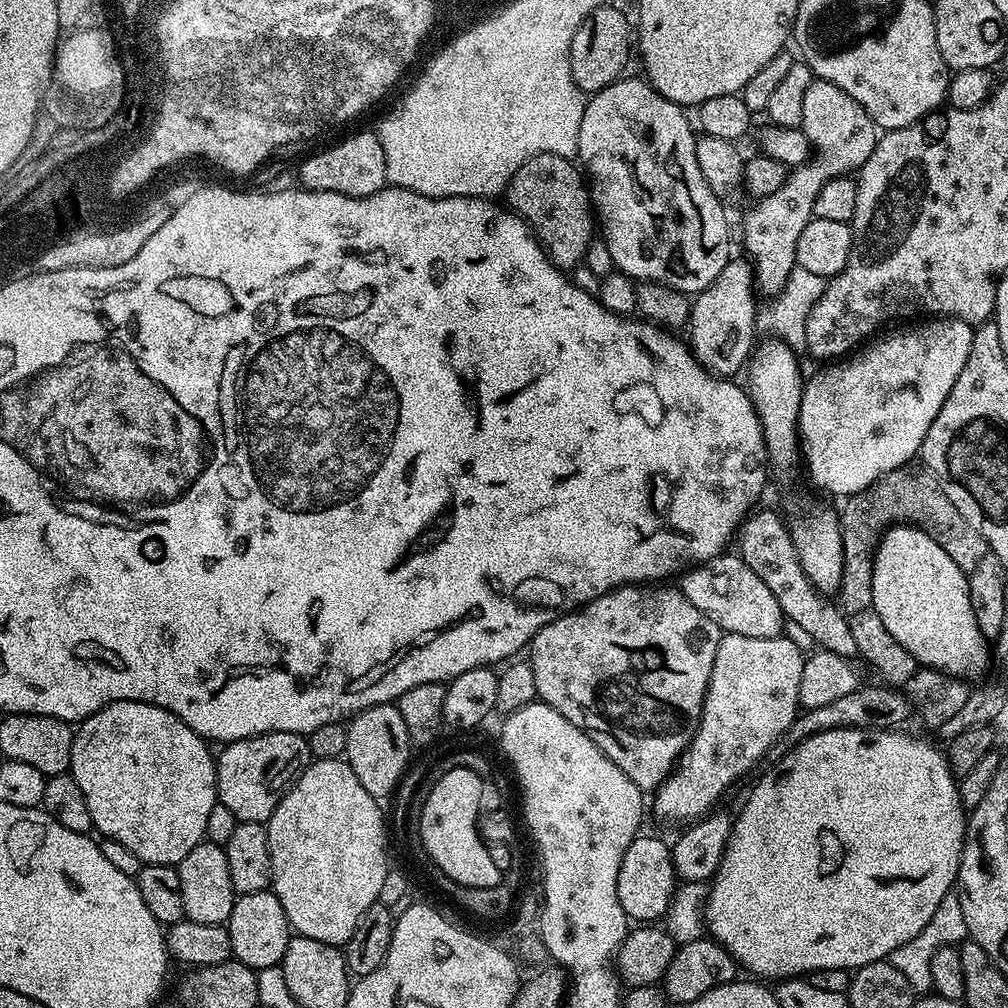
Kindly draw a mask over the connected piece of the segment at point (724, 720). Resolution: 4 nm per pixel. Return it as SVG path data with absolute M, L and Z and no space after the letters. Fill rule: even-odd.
M724 634L720 637L720 645L718 646L718 654L714 654L714 670L710 674L710 682L706 690L706 698L704 706L700 709L700 725L696 731L696 736L692 740L692 747L687 748L682 755L675 768L672 769L659 788L655 789L653 798L650 800L650 808L656 811L656 816L660 820L669 820L672 824L680 824L679 826L687 825L689 822L695 822L711 813L717 807L716 804L720 800L720 795L727 790L731 784L736 784L760 759L771 753L772 747L775 744L781 743L786 734L786 730L796 721L798 709L800 708L800 687L802 686L802 666L804 665L806 656L803 651L800 651L798 646L790 642L783 634L774 638L746 638L745 636L733 636Z

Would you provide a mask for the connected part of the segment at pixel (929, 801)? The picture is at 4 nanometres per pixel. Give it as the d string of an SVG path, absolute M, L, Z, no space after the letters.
M835 728L834 730L822 730L818 734L806 738L801 744L796 745L795 748L785 751L784 755L775 761L776 765L753 786L752 793L749 794L748 801L745 802L744 809L740 812L740 817L737 815L733 819L732 833L728 839L724 861L720 863L720 869L716 871L715 877L711 881L704 909L707 935L719 942L735 958L737 965L743 971L744 968L748 971L745 973L751 974L756 978L763 978L768 982L779 982L789 978L800 978L805 974L811 974L818 970L834 970L835 968L855 970L866 966L870 962L888 960L892 951L896 950L898 946L903 946L906 942L910 942L912 938L926 927L927 923L934 916L934 912L940 907L942 898L945 898L948 892L953 891L960 874L960 855L964 852L964 837L966 835L966 809L964 803L960 801L960 785L957 777L952 774L952 767L948 765L947 755L941 749L939 752L930 741L923 740L920 736L912 737L910 733L900 731L904 730L893 730L890 728Z

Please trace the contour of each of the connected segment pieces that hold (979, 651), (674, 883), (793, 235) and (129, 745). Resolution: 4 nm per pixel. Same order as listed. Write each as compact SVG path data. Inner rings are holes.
M911 526L889 528L876 548L871 611L878 614L881 629L898 642L903 651L909 652L917 665L939 669L957 678L976 676L987 666L988 656L990 660L990 644L976 621L968 578L969 573L962 571L958 562L954 562L930 534Z
M637 834L630 842L626 854L622 854L622 866L618 870L618 902L632 922L658 922L663 919L678 887L678 877L672 861L672 850L667 843L663 844L656 836Z
M813 79L810 90L806 90L799 129L806 134L814 149L811 157L806 163L791 169L787 180L774 190L774 194L759 197L753 203L756 205L744 216L746 256L752 265L757 289L763 295L765 292L768 298L775 297L797 267L798 237L814 219L812 211L818 190L835 176L847 176L859 170L866 158L870 158L878 139L878 129L870 114L866 114L866 110L862 110L846 90L838 90L838 86L825 80Z
M113 700L102 710L98 710L92 716L87 716L85 720L79 721L72 738L72 767L70 775L77 782L82 790L82 795L86 800L87 809L90 810L92 827L96 832L100 831L101 837L108 837L114 842L120 842L126 849L135 854L144 864L171 864L179 866L182 858L194 850L206 837L206 822L210 819L210 810L218 802L216 794L216 761L214 752L208 748L204 737L200 736L186 722L182 722L172 712L167 712L164 708L159 708L153 704L147 704L141 700Z

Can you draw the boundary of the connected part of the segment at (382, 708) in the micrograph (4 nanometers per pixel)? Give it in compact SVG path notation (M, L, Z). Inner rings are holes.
M395 703L370 706L347 721L346 757L349 766L358 774L358 782L366 786L370 795L385 798L396 788L396 783L404 776L408 768L408 759L412 756L414 745L406 730L406 721L396 709Z

